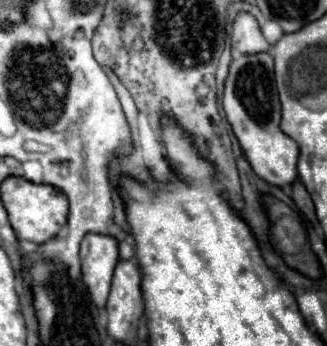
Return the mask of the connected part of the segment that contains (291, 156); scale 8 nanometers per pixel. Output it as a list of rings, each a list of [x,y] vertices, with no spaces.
[[[232,52],[232,66],[224,88],[224,112],[256,176],[272,186],[288,186],[298,180],[298,144],[280,130],[280,102],[274,88],[274,60],[270,54],[244,56]]]

